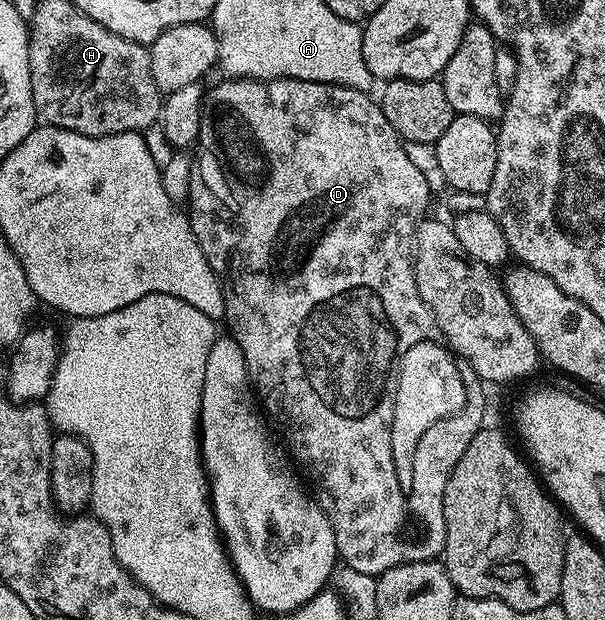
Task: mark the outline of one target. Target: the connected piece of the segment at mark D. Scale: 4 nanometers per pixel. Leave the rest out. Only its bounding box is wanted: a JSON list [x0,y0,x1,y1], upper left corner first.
[187,78,488,578]

